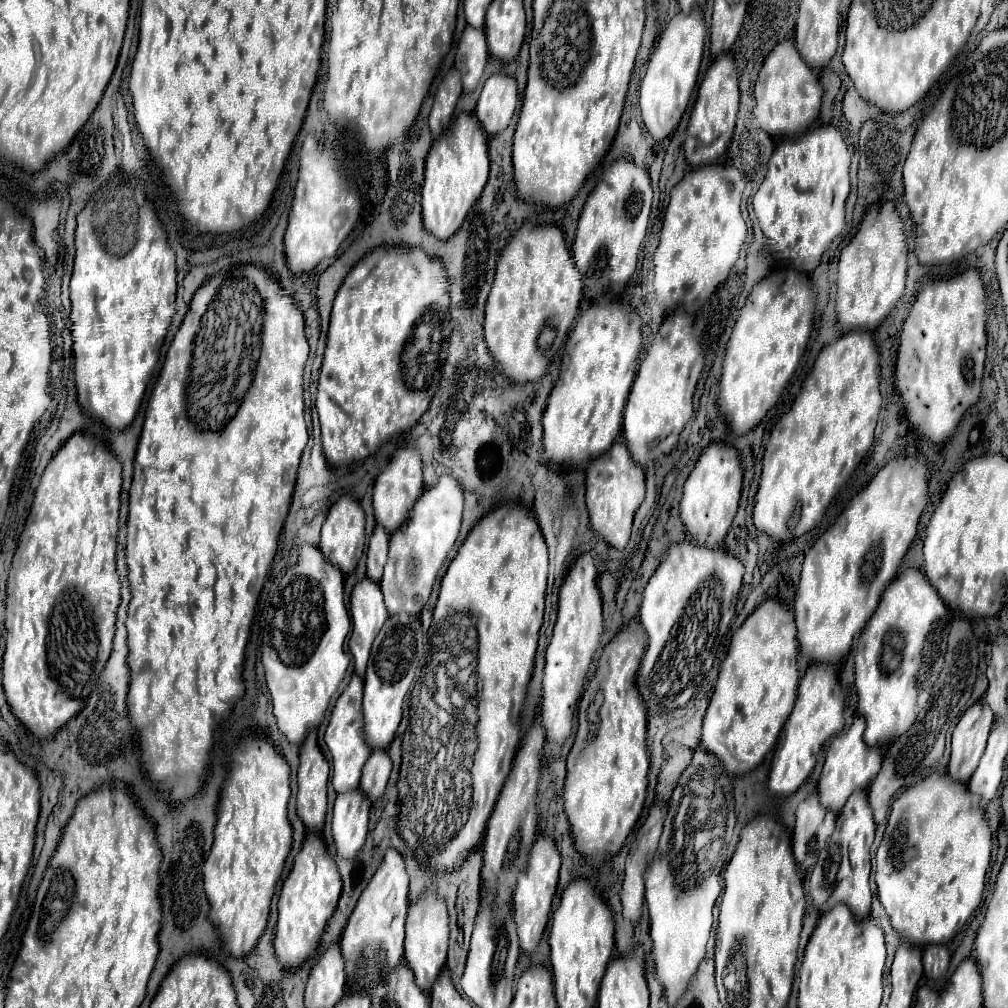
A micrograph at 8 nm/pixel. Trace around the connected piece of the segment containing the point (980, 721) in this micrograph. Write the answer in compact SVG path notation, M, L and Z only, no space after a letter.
M978 701L970 709L966 709L952 733L952 753L948 765L948 773L952 779L960 783L970 781L980 763L980 757L984 755L992 721L994 713L984 701Z

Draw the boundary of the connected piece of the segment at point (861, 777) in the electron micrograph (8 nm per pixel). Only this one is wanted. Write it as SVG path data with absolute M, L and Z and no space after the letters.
M856 717L856 721L852 723L852 727L846 733L840 733L834 737L834 741L830 743L828 751L826 751L826 763L818 781L818 793L820 793L820 803L824 809L840 813L840 809L844 807L844 803L848 801L848 797L852 795L852 791L856 789L868 789L870 783L876 779L880 765L882 765L882 747L866 747L862 741L862 733L864 733L866 721L864 717Z

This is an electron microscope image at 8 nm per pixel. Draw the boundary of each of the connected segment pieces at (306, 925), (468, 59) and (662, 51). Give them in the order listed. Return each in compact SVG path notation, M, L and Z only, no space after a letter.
M308 833L300 853L296 855L294 867L282 885L278 901L278 925L276 925L274 949L278 961L286 969L292 971L300 969L302 963L318 951L326 923L338 905L340 891L342 891L342 881L338 875L336 861L326 853L322 837L316 833Z
M466 27L466 31L462 33L462 39L458 43L456 61L454 61L454 67L462 75L466 93L472 93L478 87L484 67L486 67L486 59L488 59L488 45L486 45L484 31Z
M692 9L690 13L678 13L660 39L654 45L654 51L650 55L650 61L646 65L646 75L640 85L640 111L642 111L642 121L648 129L648 133L660 141L668 137L680 123L694 87L698 83L698 71L700 71L700 61L704 53L704 39L706 39L706 25L702 17L702 9Z

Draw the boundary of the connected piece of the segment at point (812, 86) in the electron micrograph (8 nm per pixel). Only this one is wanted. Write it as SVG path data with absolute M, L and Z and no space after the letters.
M782 41L772 49L758 73L754 99L754 117L770 137L798 137L814 125L820 113L822 87L818 75L800 57L794 41Z

